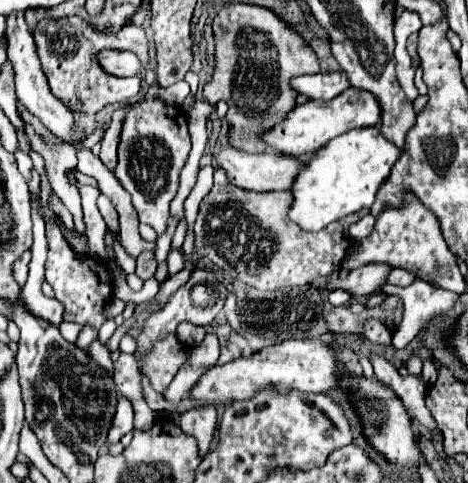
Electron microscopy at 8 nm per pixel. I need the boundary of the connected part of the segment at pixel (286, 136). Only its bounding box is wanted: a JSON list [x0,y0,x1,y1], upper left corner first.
[263,89,381,157]

